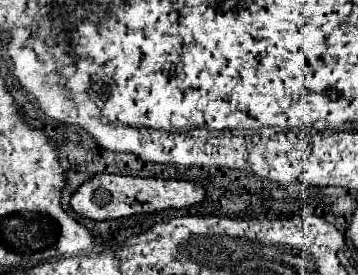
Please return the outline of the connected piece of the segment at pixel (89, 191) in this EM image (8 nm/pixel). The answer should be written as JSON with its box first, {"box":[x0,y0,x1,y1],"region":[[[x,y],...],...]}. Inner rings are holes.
{"box":[70,174,206,220],"region":[[[98,174],[84,182],[72,196],[70,206],[92,220],[126,218],[132,214],[148,214],[168,208],[188,208],[200,204],[206,198],[206,190],[186,180],[162,180],[162,178],[134,178],[118,174]]]}

